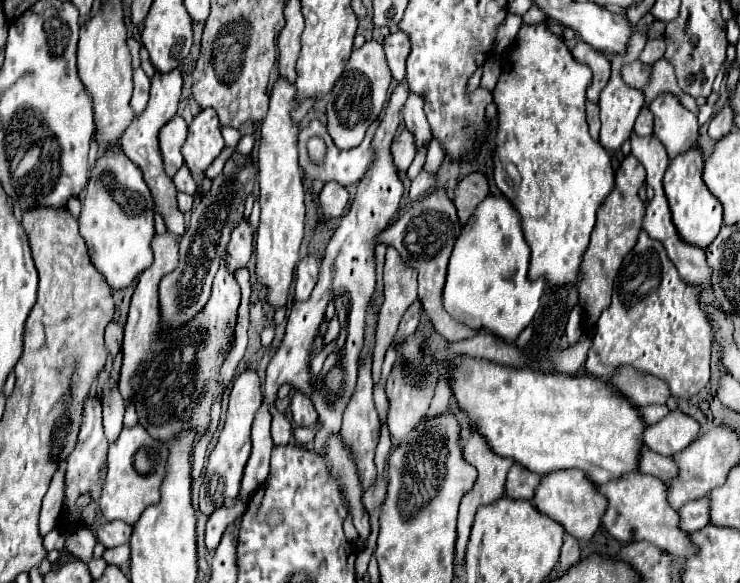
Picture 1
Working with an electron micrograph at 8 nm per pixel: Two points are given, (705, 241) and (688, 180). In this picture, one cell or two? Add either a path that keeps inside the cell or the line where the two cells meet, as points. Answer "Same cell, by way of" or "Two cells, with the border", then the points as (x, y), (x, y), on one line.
Same cell, by way of (690, 205), (693, 186)

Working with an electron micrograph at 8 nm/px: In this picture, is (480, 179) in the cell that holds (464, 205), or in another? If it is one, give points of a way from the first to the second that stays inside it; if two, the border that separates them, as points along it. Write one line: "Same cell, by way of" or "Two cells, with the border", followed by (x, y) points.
Same cell, by way of (477, 191)

